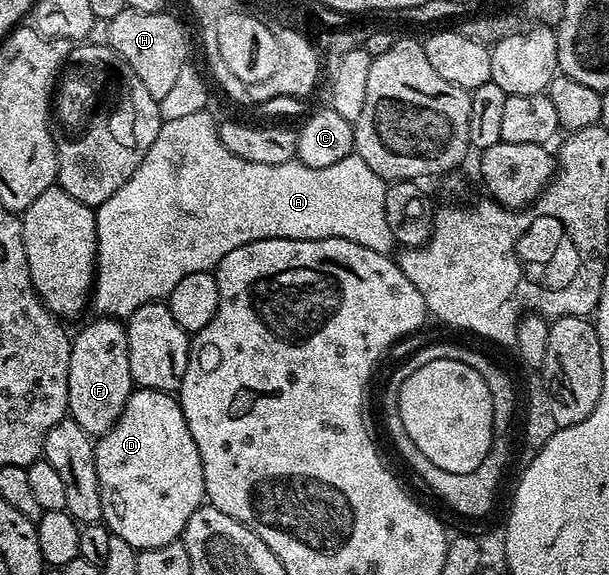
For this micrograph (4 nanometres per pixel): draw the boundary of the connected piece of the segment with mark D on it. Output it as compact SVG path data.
M133 389L126 408L122 408L122 416L118 416L110 432L99 435L95 447L104 525L136 551L162 548L162 544L177 541L190 516L194 516L206 498L202 456L198 456L198 444L194 444L194 436L190 436L179 401L166 390Z

